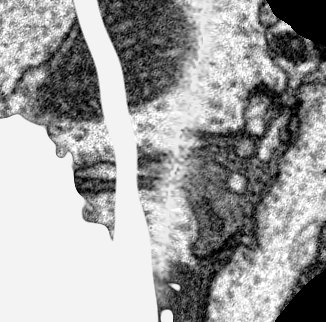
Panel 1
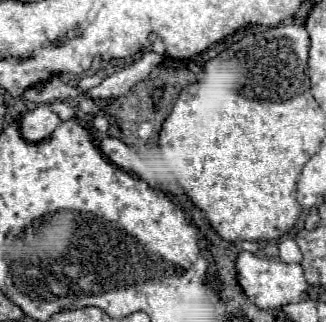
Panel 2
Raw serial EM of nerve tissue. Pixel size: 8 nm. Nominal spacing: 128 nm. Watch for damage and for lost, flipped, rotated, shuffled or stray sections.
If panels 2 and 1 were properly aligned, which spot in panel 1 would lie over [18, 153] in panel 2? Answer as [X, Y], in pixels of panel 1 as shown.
[250, 59]

